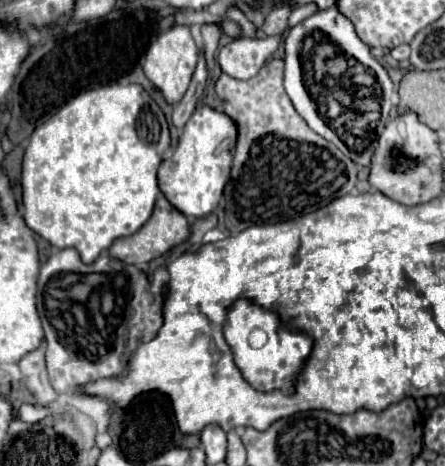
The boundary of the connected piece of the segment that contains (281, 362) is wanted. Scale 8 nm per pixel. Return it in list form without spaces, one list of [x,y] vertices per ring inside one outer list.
[[[237,300],[231,306],[223,332],[227,344],[235,354],[237,368],[253,388],[263,392],[277,388],[293,392],[295,376],[311,352],[311,338],[307,334],[289,332],[285,326],[281,326],[277,314],[253,304],[251,300]]]

